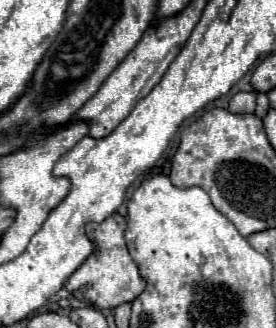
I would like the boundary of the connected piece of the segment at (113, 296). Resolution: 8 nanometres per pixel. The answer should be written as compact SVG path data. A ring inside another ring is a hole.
M120 214L108 216L102 224L88 226L88 236L94 240L96 246L94 256L90 256L64 284L74 298L86 300L100 310L112 310L120 304L136 300L144 292L146 280L142 278L138 264L128 254L124 242L124 230L126 230L126 218L122 218Z

